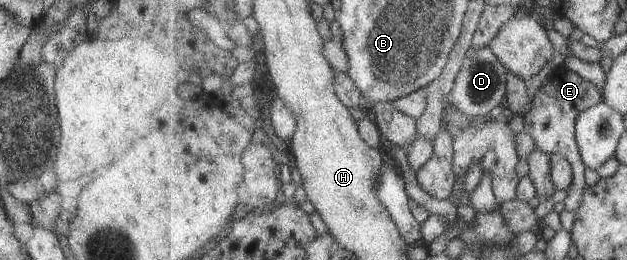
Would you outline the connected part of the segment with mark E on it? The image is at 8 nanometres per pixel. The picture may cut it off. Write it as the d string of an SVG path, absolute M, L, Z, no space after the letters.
M565 65L559 66L548 79L544 88L534 95L533 110L525 117L526 129L534 137L536 145L543 152L563 155L571 164L575 177L565 197L567 211L576 213L581 209L583 196L588 187L586 181L587 165L584 163L581 147L577 142L577 119L583 112L604 102L605 94L601 87L591 82L585 73L572 71Z

